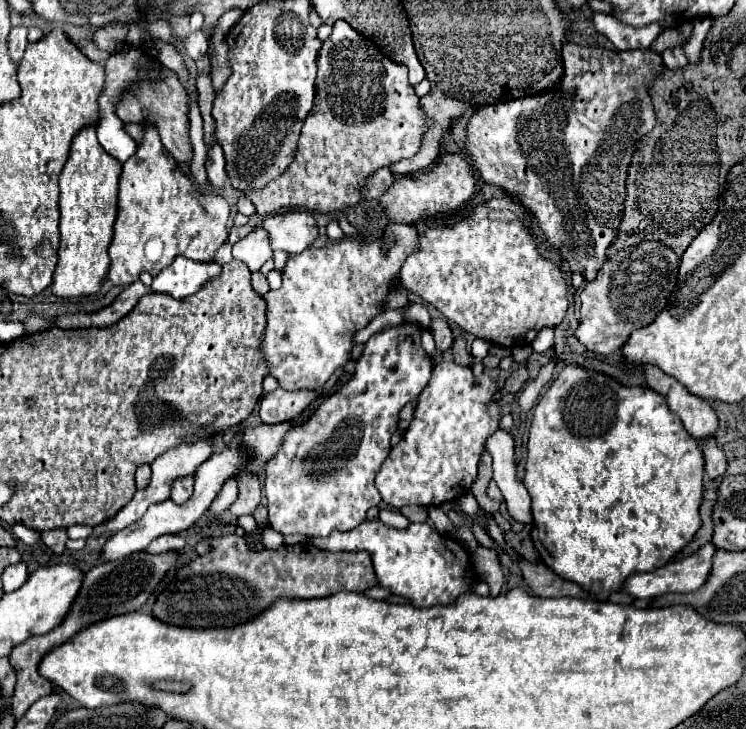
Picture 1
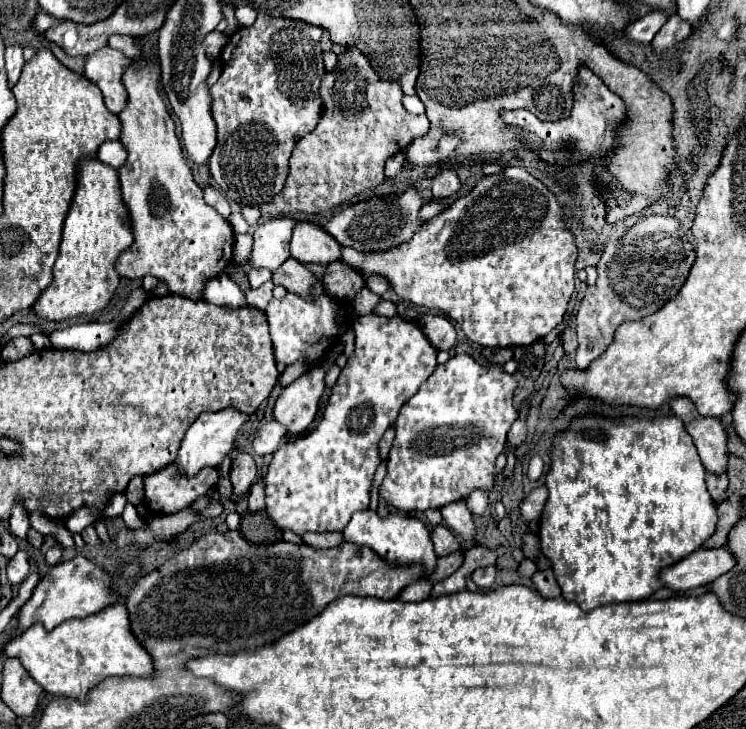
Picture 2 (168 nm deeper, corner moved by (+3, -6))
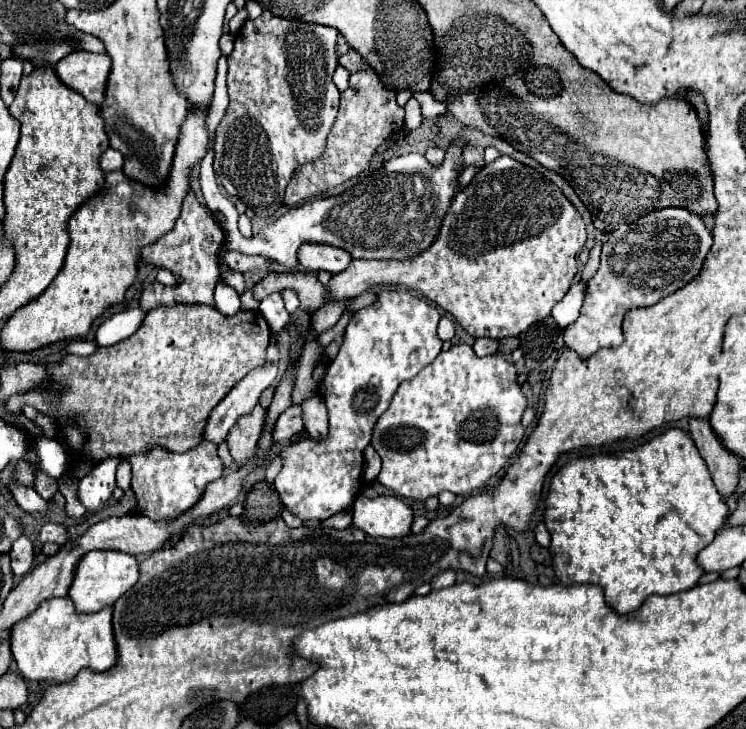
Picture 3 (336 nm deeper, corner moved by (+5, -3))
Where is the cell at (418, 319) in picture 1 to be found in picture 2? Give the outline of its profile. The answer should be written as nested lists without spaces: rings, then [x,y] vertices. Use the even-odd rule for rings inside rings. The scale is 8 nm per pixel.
[[[382,300],[382,304],[376,306],[374,314],[380,314],[380,316],[386,316],[386,318],[394,318],[398,316],[398,310],[396,310],[396,304],[394,302],[388,302],[388,300]]]

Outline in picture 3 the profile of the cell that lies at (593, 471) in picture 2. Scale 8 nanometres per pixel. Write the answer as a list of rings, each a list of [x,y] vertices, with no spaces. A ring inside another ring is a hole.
[[[668,429],[632,451],[582,457],[564,465],[552,479],[544,513],[544,523],[552,537],[554,573],[560,583],[600,585],[606,591],[608,607],[618,615],[640,609],[652,593],[670,595],[696,587],[704,575],[704,569],[696,565],[696,553],[714,539],[726,519],[728,505],[716,491],[692,437],[682,429]]]

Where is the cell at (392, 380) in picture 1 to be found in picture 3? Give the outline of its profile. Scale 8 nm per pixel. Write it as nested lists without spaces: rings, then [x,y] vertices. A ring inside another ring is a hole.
[[[382,289],[376,293],[376,301],[372,305],[352,315],[338,355],[326,365],[326,375],[318,383],[320,397],[324,399],[330,413],[328,437],[322,441],[306,439],[296,445],[288,445],[280,451],[284,465],[274,479],[274,485],[282,503],[302,521],[328,519],[330,515],[352,507],[354,497],[362,487],[362,465],[364,465],[362,451],[370,443],[372,427],[376,419],[388,409],[400,381],[414,377],[420,369],[430,365],[430,361],[436,359],[436,355],[440,353],[442,341],[436,333],[438,321],[440,321],[440,311],[432,307],[426,299],[420,299],[406,289]]]

